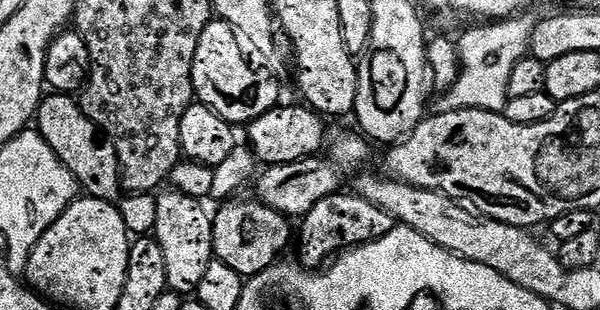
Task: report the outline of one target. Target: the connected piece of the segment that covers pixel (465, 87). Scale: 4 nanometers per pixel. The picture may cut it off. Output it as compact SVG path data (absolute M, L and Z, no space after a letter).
M496 20L491 24L476 24L458 39L460 53L460 74L455 84L443 95L444 110L494 110L503 111L508 103L508 85L510 72L514 72L514 64L529 53L533 23L524 20Z

